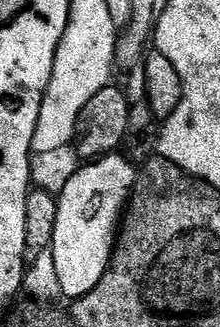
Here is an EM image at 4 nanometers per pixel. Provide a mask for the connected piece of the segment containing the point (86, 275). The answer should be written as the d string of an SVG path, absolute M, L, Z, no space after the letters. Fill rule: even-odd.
M125 155L102 157L83 164L57 195L56 231L50 244L56 259L56 279L61 296L77 299L88 295L104 275L114 254L120 218L130 200L136 176L135 162Z

